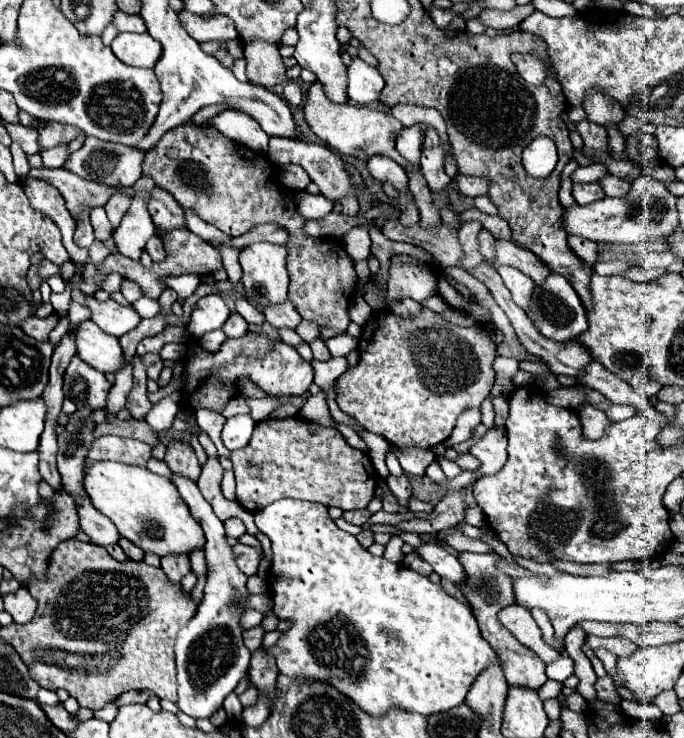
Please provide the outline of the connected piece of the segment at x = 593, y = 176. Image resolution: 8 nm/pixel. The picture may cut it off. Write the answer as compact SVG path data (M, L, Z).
M592 164L592 166L580 166L574 174L572 174L572 182L598 182L602 176L608 174L606 164Z

